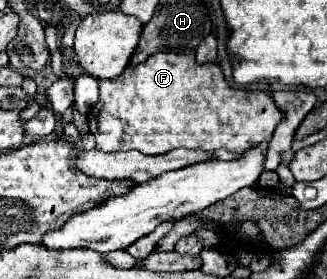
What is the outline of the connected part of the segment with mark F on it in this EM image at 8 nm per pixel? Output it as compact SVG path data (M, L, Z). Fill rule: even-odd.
M195 51L155 53L145 63L127 67L117 79L99 81L99 103L91 109L91 133L99 151L137 149L163 155L177 147L243 153L269 141L281 121L265 91L231 87L217 63L197 63Z

